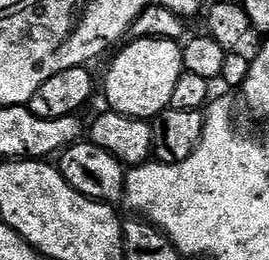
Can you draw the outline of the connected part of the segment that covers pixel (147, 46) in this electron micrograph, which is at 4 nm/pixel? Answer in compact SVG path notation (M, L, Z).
M131 39L128 44L114 52L115 60L107 71L107 80L102 80L101 91L107 94L110 110L150 121L171 106L177 77L184 73L183 48L174 39Z

